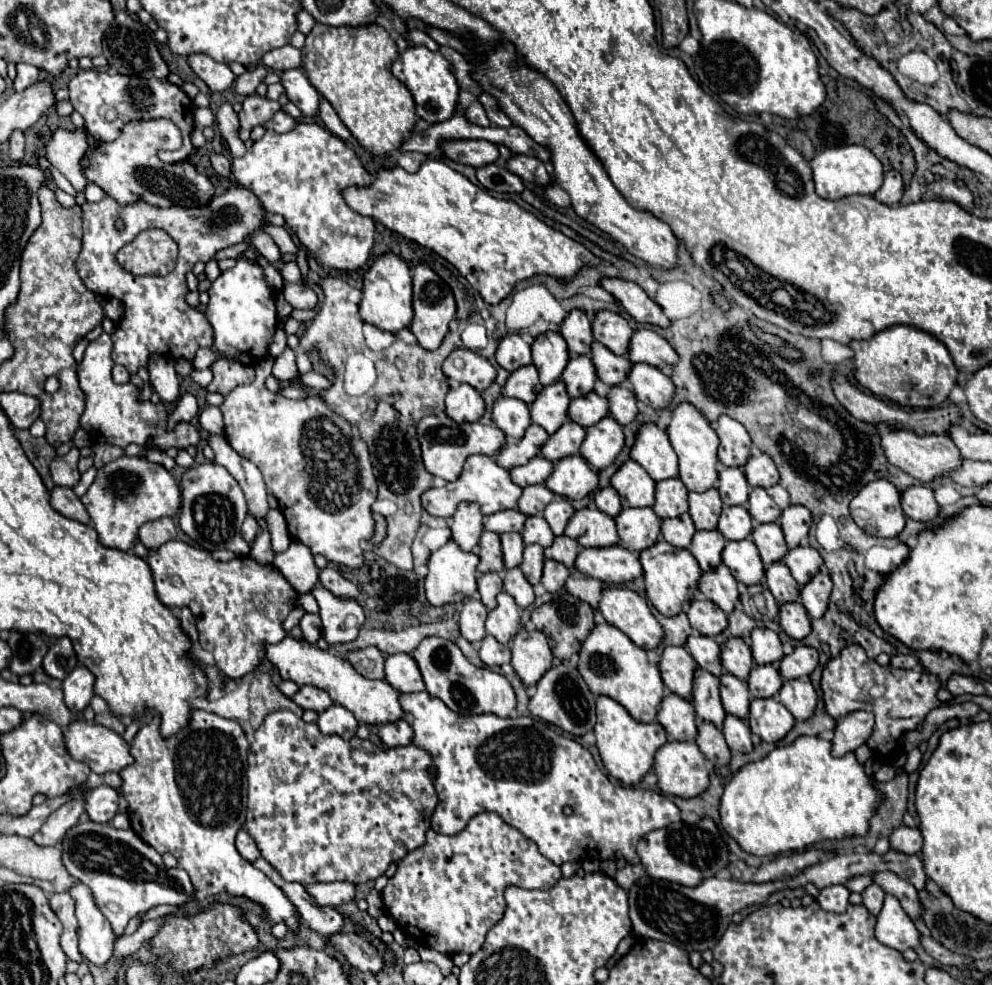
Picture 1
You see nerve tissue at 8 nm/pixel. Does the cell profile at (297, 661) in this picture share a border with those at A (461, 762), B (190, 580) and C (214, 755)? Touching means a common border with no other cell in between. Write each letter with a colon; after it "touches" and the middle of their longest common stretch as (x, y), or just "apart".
A: touches (400, 705)
B: touches (270, 643)
C: apart

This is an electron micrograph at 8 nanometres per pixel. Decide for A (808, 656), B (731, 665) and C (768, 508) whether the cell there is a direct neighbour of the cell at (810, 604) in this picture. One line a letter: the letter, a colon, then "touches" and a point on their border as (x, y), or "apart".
A: apart
B: apart
C: apart

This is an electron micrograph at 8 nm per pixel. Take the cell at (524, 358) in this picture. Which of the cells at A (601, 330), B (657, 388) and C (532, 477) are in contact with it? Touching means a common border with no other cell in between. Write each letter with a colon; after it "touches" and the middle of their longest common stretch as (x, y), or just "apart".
A: apart
B: apart
C: apart

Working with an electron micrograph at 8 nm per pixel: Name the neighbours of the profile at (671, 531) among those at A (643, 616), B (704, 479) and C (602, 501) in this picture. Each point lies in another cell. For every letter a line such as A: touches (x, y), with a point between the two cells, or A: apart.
A: apart
B: apart
C: apart

